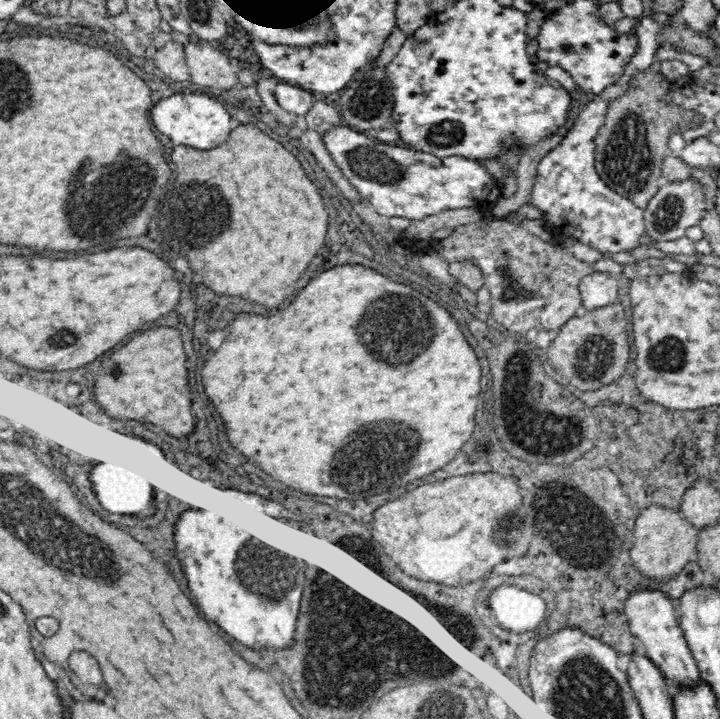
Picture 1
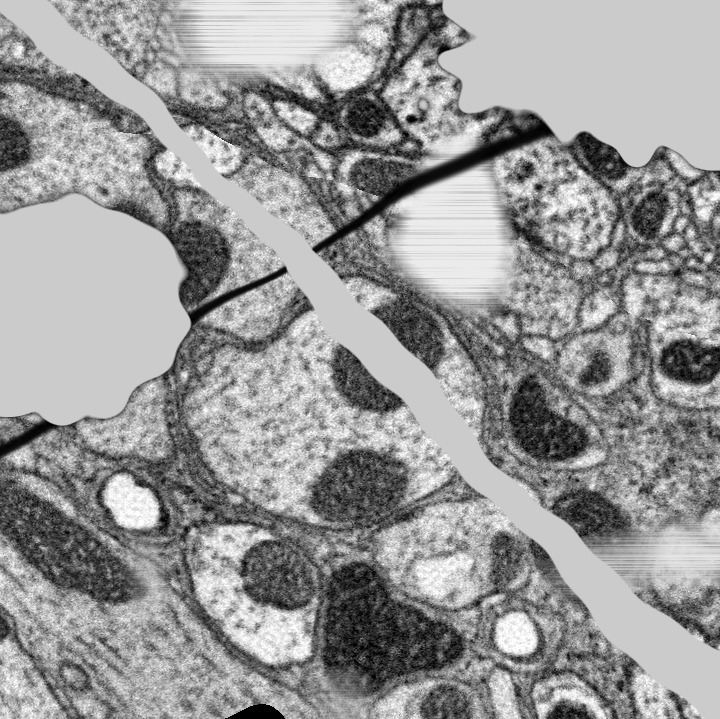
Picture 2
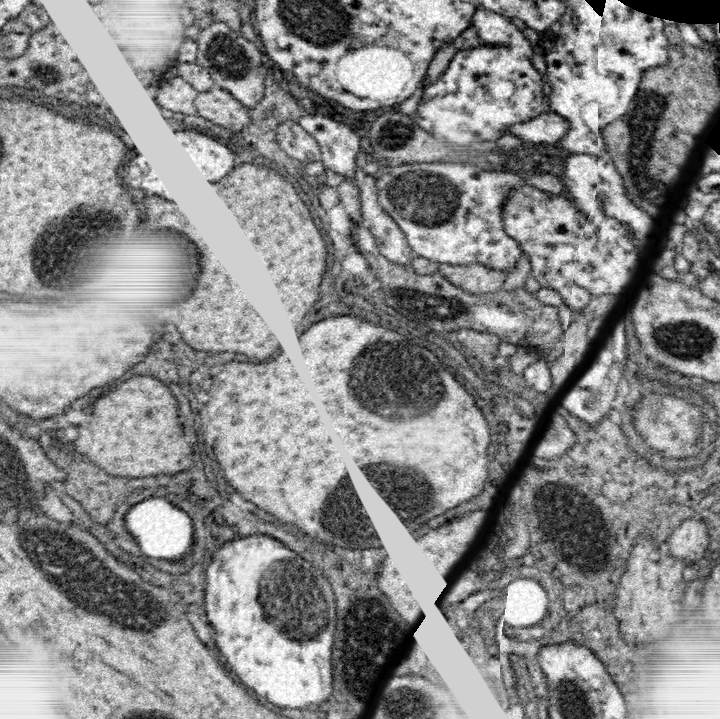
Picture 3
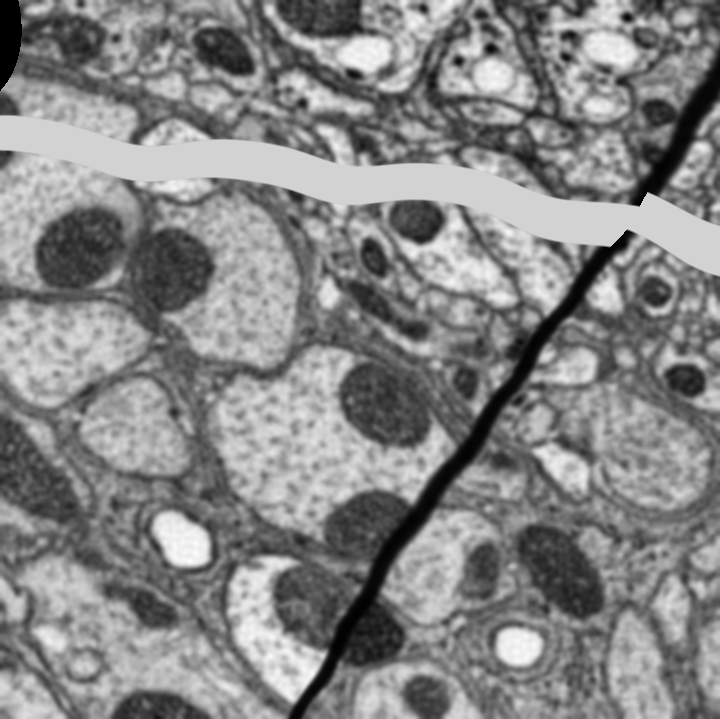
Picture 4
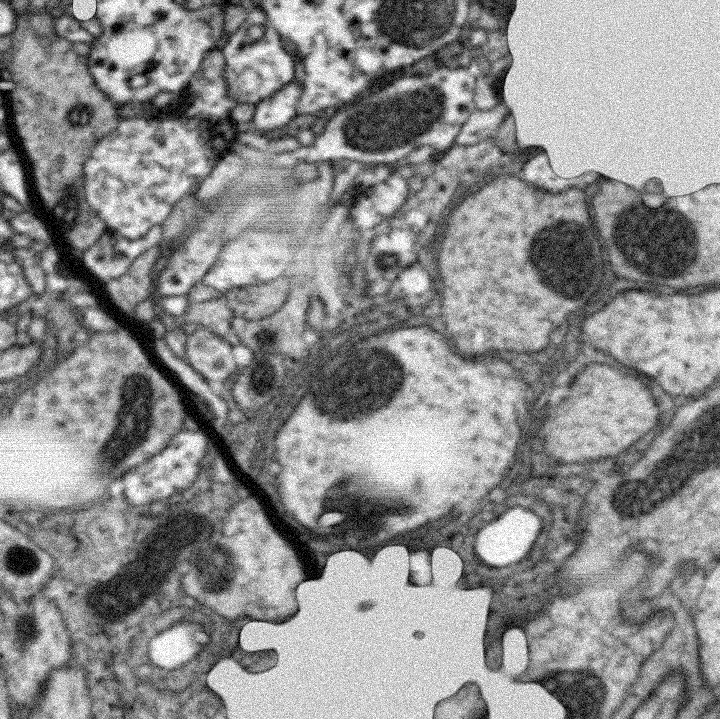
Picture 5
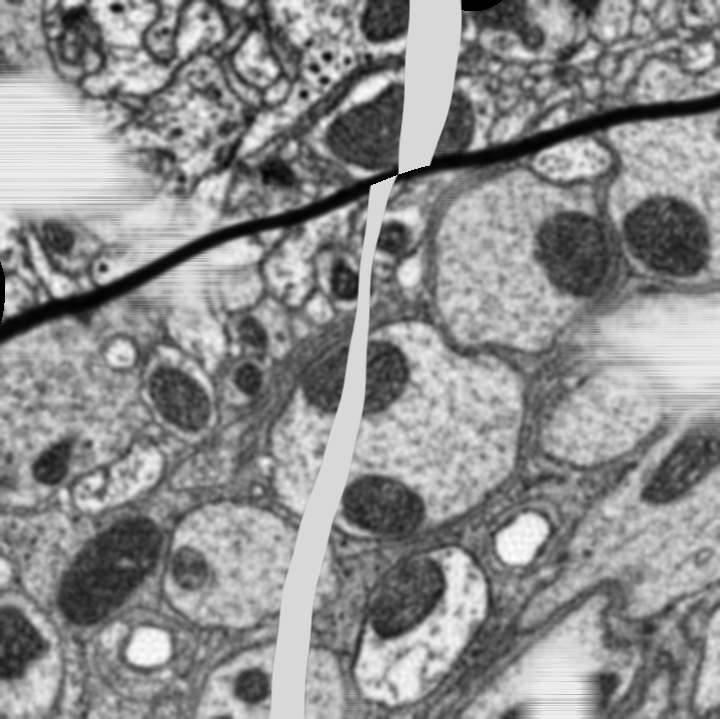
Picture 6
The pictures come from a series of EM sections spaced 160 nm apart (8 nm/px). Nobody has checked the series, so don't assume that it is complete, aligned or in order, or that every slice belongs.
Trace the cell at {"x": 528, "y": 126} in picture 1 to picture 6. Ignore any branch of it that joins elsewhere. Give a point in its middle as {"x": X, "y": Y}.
{"x": 254, "y": 61}

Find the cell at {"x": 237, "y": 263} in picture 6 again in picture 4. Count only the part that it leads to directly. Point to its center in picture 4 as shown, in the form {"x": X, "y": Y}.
{"x": 429, "y": 227}

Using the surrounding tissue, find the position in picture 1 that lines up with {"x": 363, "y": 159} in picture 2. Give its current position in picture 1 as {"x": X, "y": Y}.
{"x": 370, "y": 149}

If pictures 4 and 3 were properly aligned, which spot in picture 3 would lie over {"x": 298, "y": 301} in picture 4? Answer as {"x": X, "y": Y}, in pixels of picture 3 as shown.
{"x": 310, "y": 287}

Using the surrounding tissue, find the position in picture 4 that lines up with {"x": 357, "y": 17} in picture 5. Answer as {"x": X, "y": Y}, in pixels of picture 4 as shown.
{"x": 382, "y": 6}

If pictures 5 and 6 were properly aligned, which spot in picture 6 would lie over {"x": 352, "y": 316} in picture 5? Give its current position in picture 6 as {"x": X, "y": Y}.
{"x": 334, "y": 296}

